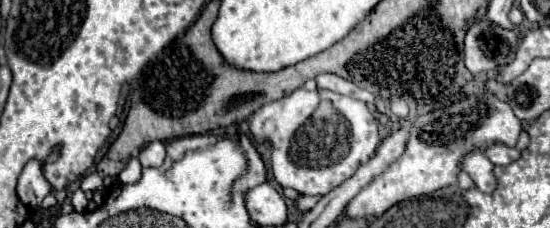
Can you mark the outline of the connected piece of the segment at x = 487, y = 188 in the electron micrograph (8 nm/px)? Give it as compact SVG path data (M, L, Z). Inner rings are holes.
M473 152L463 160L463 170L473 178L477 188L481 192L487 192L487 194L493 192L497 186L493 168L495 168L495 164L481 152Z

